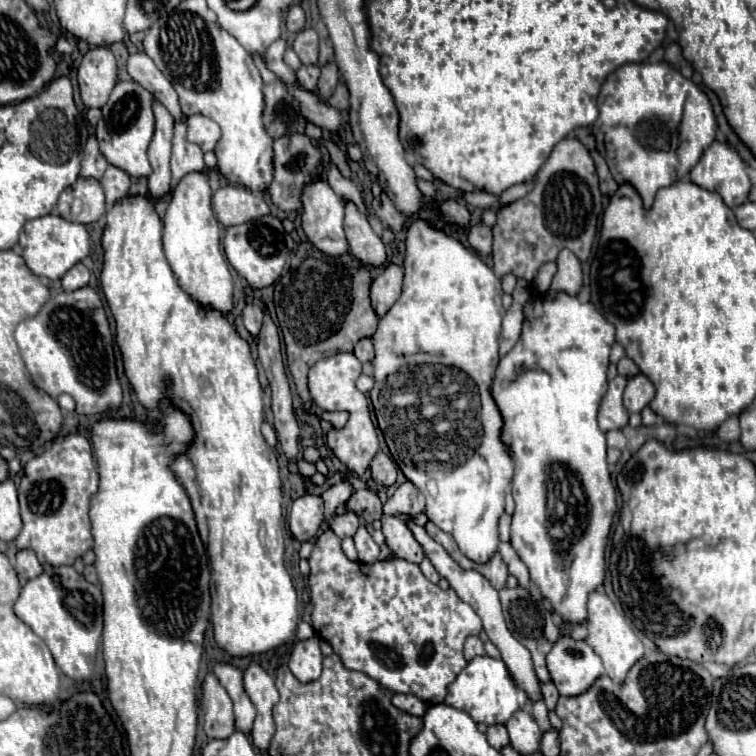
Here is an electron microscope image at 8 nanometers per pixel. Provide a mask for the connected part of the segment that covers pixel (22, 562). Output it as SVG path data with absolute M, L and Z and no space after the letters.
M20 550L16 554L16 572L18 572L18 576L22 576L26 580L42 574L42 564L38 562L34 550Z

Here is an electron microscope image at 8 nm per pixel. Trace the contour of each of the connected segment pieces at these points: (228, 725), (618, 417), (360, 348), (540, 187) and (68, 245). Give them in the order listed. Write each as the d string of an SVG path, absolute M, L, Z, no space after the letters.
M210 672L202 684L202 708L204 708L204 732L208 738L226 738L234 728L232 700L220 680Z
M616 376L614 380L608 382L608 392L602 398L602 404L598 410L598 426L604 432L614 428L624 428L628 424L628 412L622 404L624 386L626 386L624 376Z
M362 338L356 348L354 348L354 354L360 362L372 362L374 360L374 346L372 346L372 340L370 338Z
M578 138L560 140L554 146L550 160L546 160L542 170L538 172L534 188L524 198L516 200L510 206L504 206L498 212L498 222L494 224L494 274L500 278L510 272L516 278L532 282L538 268L546 262L556 260L562 248L572 250L582 262L586 262L596 236L596 222L600 212L602 212L602 194L598 188L598 174L590 152Z
M56 214L28 220L20 232L18 244L22 248L22 258L26 260L30 272L34 272L36 276L46 276L50 280L62 278L74 264L78 264L90 252L90 238L84 224L68 222Z

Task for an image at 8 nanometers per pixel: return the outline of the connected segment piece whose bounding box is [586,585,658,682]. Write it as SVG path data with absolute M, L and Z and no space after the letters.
M604 585L598 587L588 596L588 620L586 620L586 624L588 624L586 642L602 658L606 674L614 682L622 682L626 678L628 670L644 656L644 653L658 650L655 643L632 624L632 620L626 616L621 603L611 599L606 594Z

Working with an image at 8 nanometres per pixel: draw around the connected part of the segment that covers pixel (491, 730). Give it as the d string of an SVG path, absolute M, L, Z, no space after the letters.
M502 724L488 726L486 738L488 738L488 744L490 744L492 748L498 748L498 750L502 750L502 748L504 748L504 746L510 742L510 738L508 738L508 732L506 732L506 728L504 728Z

